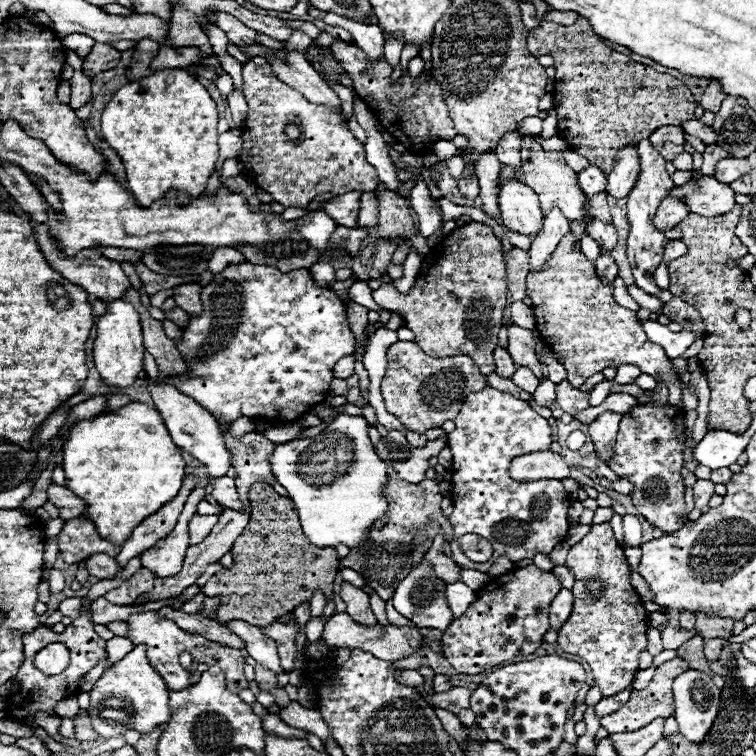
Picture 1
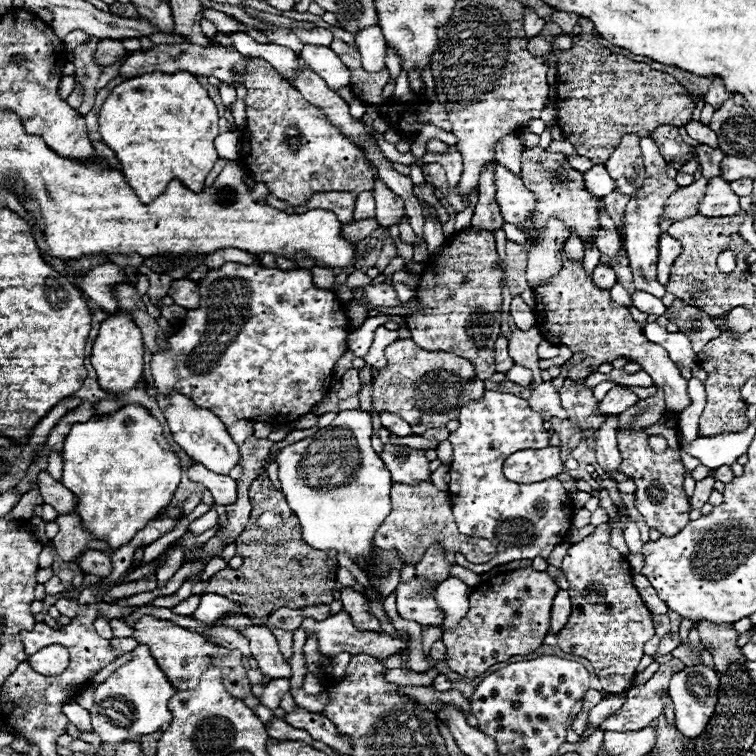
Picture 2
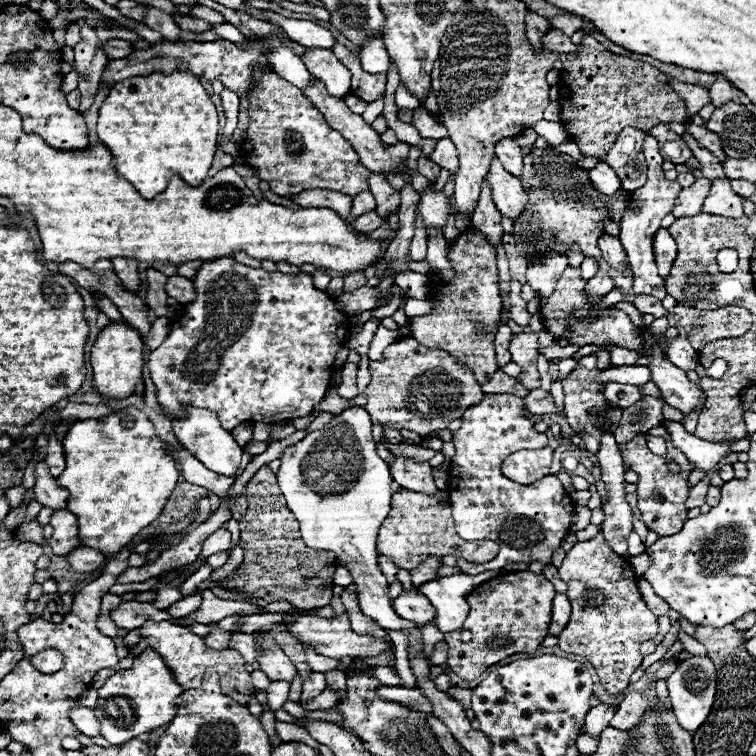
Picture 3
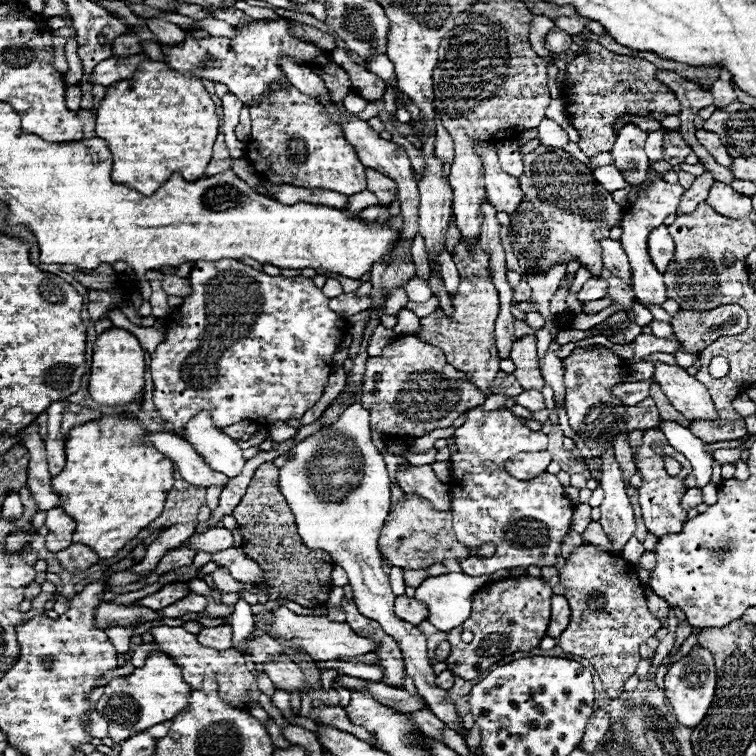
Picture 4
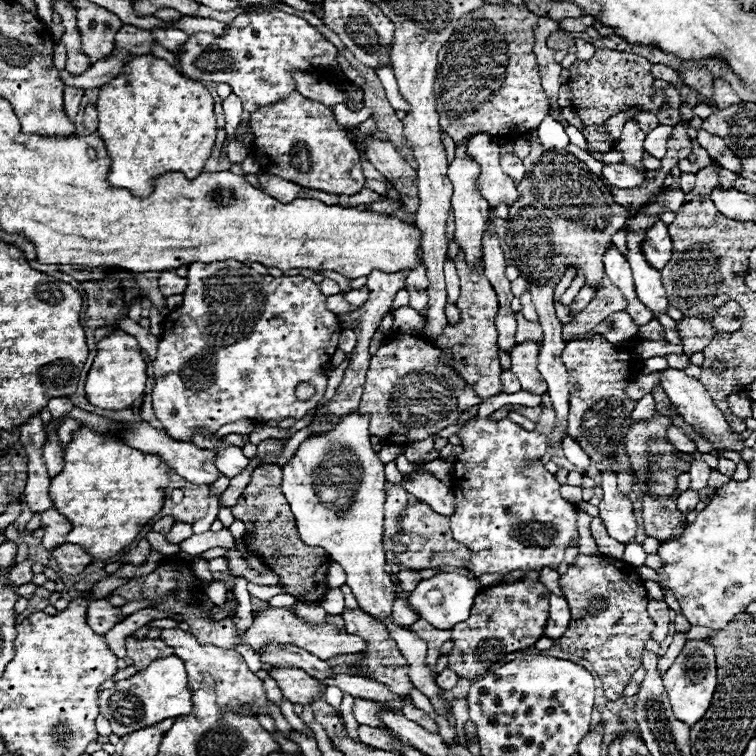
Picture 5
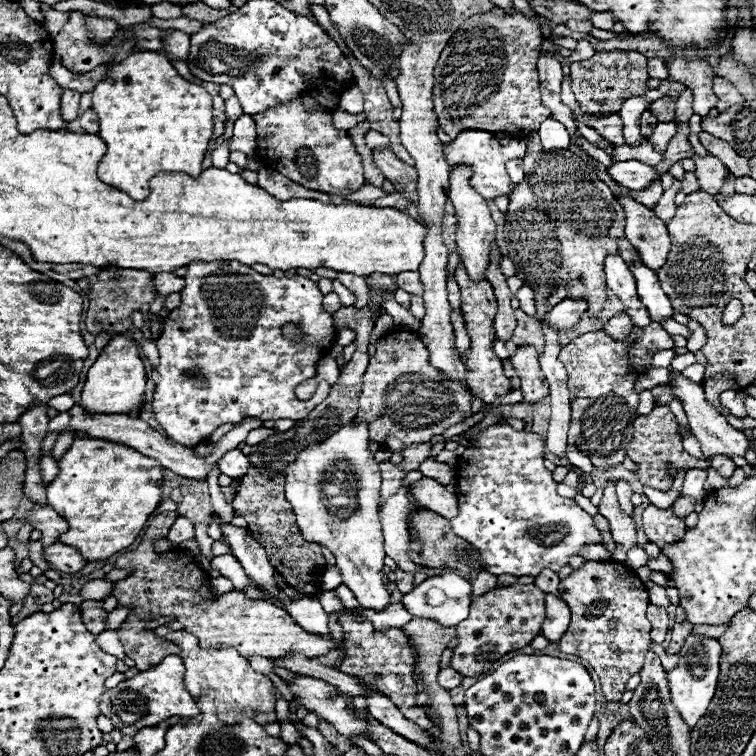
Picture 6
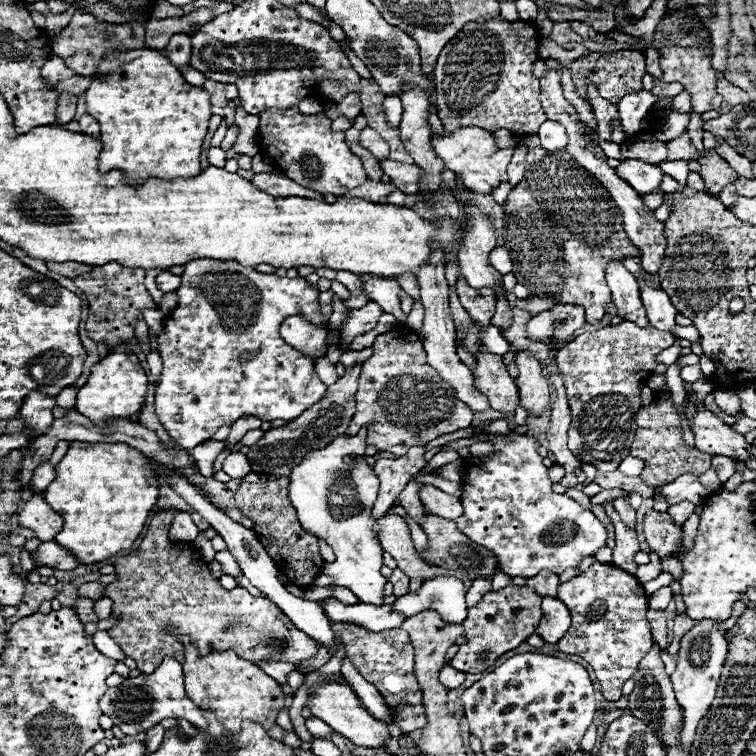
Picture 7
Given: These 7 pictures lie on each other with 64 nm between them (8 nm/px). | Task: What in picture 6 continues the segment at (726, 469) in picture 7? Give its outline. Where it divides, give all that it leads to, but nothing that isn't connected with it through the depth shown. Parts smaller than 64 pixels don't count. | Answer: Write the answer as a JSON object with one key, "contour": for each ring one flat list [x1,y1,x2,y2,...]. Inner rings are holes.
{"contour":[[722,454,720,456,712,456,710,458,710,466,716,468,724,478,730,478,732,472,736,470,736,464,728,456,722,456]]}

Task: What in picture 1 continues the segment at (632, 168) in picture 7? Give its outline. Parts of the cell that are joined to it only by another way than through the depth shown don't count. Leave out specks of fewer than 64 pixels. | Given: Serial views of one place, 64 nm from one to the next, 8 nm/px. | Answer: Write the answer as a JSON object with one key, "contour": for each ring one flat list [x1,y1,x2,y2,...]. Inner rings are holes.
{"contour":[[588,166,586,170,578,172,578,184,588,196,594,196,594,194,600,194,600,192,606,192,608,180,606,180,606,174,600,168]]}

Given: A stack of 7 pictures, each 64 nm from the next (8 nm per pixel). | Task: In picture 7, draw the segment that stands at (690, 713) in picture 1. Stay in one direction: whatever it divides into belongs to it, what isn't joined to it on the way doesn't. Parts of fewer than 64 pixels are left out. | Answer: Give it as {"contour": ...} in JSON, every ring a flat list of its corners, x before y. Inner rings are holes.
{"contour":[[698,620,694,624,692,630,688,630,682,638,680,638,680,652,678,652,678,660,676,660,676,670,670,676,672,686,674,686,674,694,676,700,680,704,680,708,684,710,684,728,682,728,682,744,684,750,688,752,694,740,694,730,698,720,708,712,708,708,712,706,714,694,716,694,716,686,718,686,718,678,720,678,720,670,726,662,728,656,728,640,726,640,724,630,720,630,720,622,716,620]]}

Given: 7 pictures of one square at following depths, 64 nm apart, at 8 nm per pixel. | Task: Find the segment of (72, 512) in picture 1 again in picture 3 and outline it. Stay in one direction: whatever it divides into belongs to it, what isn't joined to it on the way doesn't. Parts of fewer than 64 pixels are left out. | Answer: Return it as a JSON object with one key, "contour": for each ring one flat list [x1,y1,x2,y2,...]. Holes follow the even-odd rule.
{"contour":[[38,460,34,466,34,494,36,500,44,506,44,508,52,508,52,510,64,510,66,502,68,502,68,492,64,488,60,488,56,484,56,480,50,476,50,470,46,466,44,460]]}

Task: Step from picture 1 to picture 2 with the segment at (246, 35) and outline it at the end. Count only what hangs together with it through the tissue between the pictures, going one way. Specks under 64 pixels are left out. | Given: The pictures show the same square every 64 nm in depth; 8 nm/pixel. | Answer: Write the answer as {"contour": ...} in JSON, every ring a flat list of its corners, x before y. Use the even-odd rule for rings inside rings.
{"contour":[[206,8,206,10,202,12,202,16,204,16,206,20,210,20,210,22,212,22,220,32,224,32,224,34,228,34,228,32,242,32,242,28,238,28,238,24,236,24,228,14,224,14,224,12]]}

